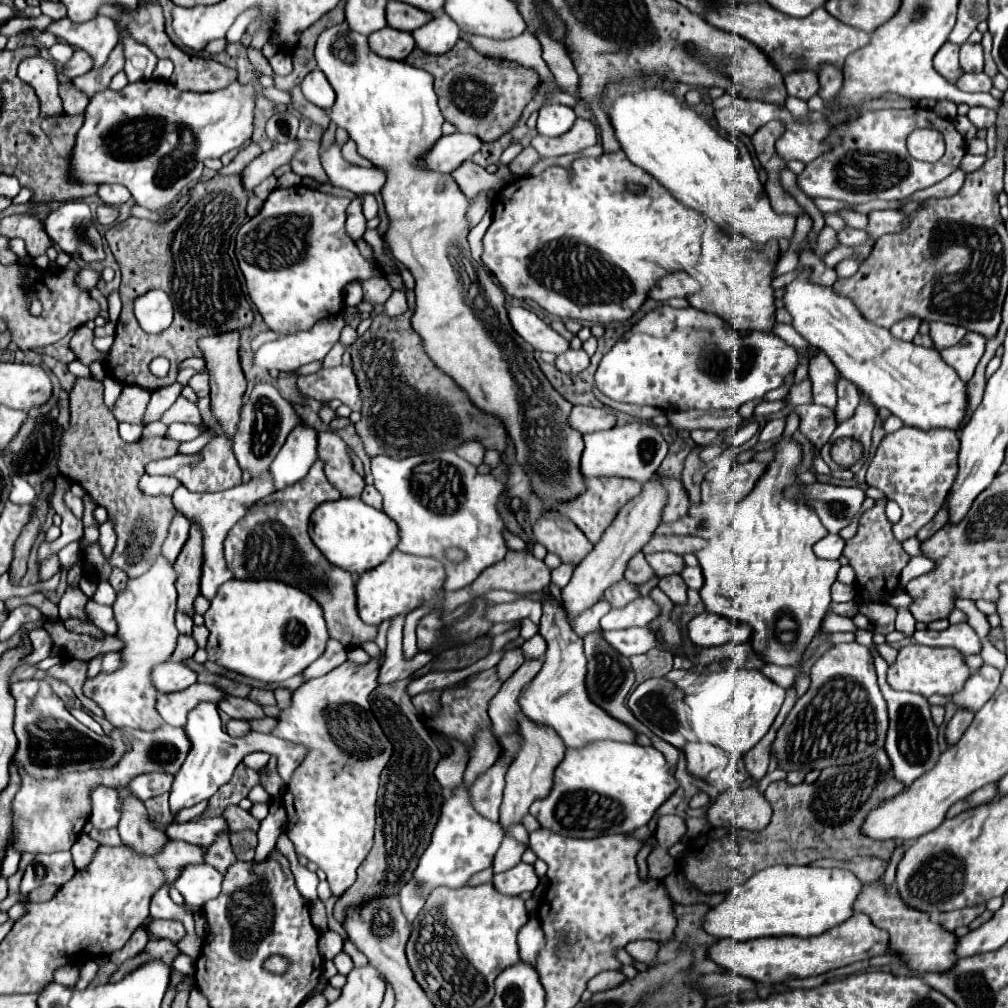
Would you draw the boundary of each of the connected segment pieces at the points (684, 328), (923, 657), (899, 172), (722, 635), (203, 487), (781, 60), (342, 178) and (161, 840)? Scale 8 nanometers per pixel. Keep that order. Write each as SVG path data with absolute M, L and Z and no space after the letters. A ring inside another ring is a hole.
M658 306L636 322L604 358L596 370L596 386L616 402L654 406L662 410L738 410L750 400L764 400L770 390L784 384L796 372L800 354L794 346L770 332L734 330L724 318L684 308Z
M908 644L898 650L896 662L888 668L888 684L894 690L908 690L922 696L942 694L952 696L962 690L964 682L972 676L972 670L964 662L964 654L954 648L930 648L920 644Z
M902 108L902 110L874 110L862 112L846 124L836 126L826 142L826 152L822 152L814 162L806 164L804 172L798 176L798 188L810 198L836 198L850 204L862 204L872 200L902 200L916 190L930 188L936 182L950 176L966 154L966 140L946 118L936 116L932 110L924 108ZM916 128L936 128L942 132L946 142L946 154L940 162L916 162L908 156L906 138Z
M702 612L688 622L688 638L696 646L726 646L726 644L746 644L752 638L752 628L746 622L732 622L730 618Z
M214 436L200 452L192 456L172 456L166 460L156 460L146 466L148 474L164 474L178 478L192 492L220 492L240 484L240 466L236 466L236 458L232 454L232 446L222 436Z
M756 2L756 6L728 6L726 10L720 12L708 12L706 20L720 30L734 32L752 42L754 46L758 46L768 56L770 64L776 70L780 70L782 76L800 70L812 70L820 74L824 64L844 70L846 56L850 56L852 52L870 42L870 36L864 30L852 28L836 20L824 8L814 10L806 18L792 18L772 8L768 2Z
M332 142L332 146L322 152L322 166L334 186L346 188L354 194L378 194L386 182L386 172L382 168L362 168L350 164L342 156L342 148L336 142Z
M120 788L118 794L124 802L124 814L118 824L122 844L138 856L156 856L162 852L168 838L164 832L152 830L152 826L148 826L144 804L140 800L134 800L126 788Z

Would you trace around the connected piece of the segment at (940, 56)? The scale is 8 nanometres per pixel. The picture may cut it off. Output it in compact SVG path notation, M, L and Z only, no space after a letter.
M946 42L934 56L934 68L948 78L948 82L956 82L956 78L960 76L960 68L958 68L958 44Z

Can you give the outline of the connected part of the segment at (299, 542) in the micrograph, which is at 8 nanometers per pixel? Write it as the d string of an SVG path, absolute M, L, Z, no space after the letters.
M316 460L310 472L296 484L278 490L248 510L248 514L230 528L224 540L224 558L234 578L238 580L278 580L298 590L306 590L324 610L330 638L354 650L364 642L374 642L378 626L360 620L356 606L356 580L346 570L330 564L326 556L308 538L310 514L316 506L328 500L338 500L340 492L326 480L322 462Z

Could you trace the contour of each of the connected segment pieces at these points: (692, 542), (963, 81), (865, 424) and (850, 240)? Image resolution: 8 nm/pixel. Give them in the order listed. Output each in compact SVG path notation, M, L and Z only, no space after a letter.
M654 534L650 542L642 548L644 554L652 552L674 552L674 554L686 554L686 552L696 552L700 546L704 546L706 540L694 538L694 536L658 536Z
M980 72L980 74L964 74L958 78L956 86L964 92L990 92L992 88L992 80L988 74Z
M862 398L860 406L856 408L856 414L848 422L838 424L838 428L834 430L834 434L832 434L832 438L830 438L828 444L832 444L838 438L852 436L852 438L856 438L864 446L864 450L870 450L870 438L872 438L874 420L876 420L874 406L866 398Z
M844 228L842 232L838 232L840 244L844 246L860 246L868 240L868 234L864 230L854 230L854 228Z

